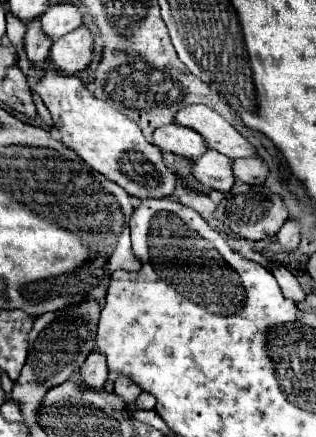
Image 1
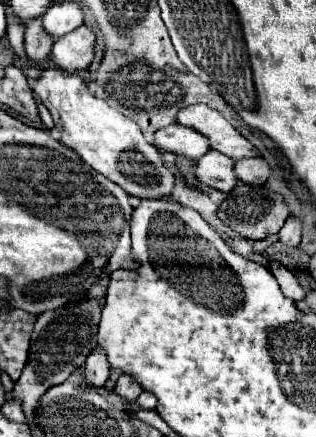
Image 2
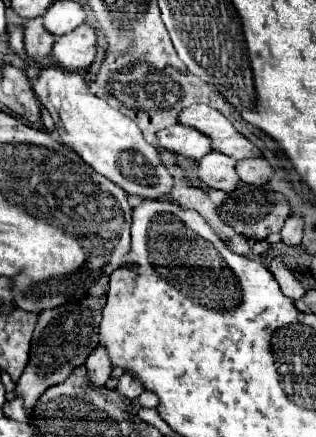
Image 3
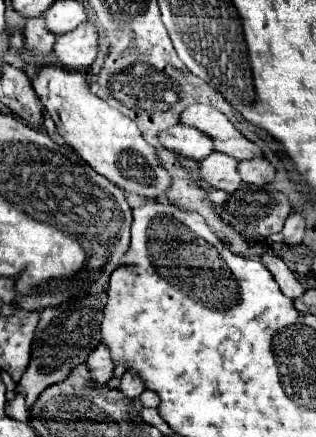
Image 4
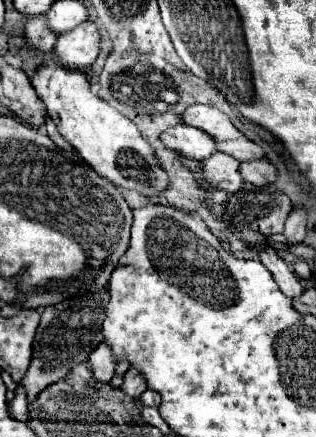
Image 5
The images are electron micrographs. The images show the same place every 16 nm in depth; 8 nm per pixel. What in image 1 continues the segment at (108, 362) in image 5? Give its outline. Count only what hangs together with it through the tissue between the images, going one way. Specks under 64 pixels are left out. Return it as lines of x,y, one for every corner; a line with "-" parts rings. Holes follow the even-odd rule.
90,352
86,362
80,366
80,380
84,384
84,388
92,388
92,390
102,390
106,376
108,376
108,368
106,368
106,360
102,354
98,352

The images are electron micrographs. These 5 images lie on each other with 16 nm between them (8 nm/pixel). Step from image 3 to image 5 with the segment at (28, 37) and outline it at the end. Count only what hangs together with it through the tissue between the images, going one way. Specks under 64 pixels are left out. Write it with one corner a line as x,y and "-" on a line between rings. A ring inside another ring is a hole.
44,16
28,18
26,28
24,28
24,36
26,36
28,48
38,52
38,54
52,52
52,48
56,44
56,34
46,26
46,18

